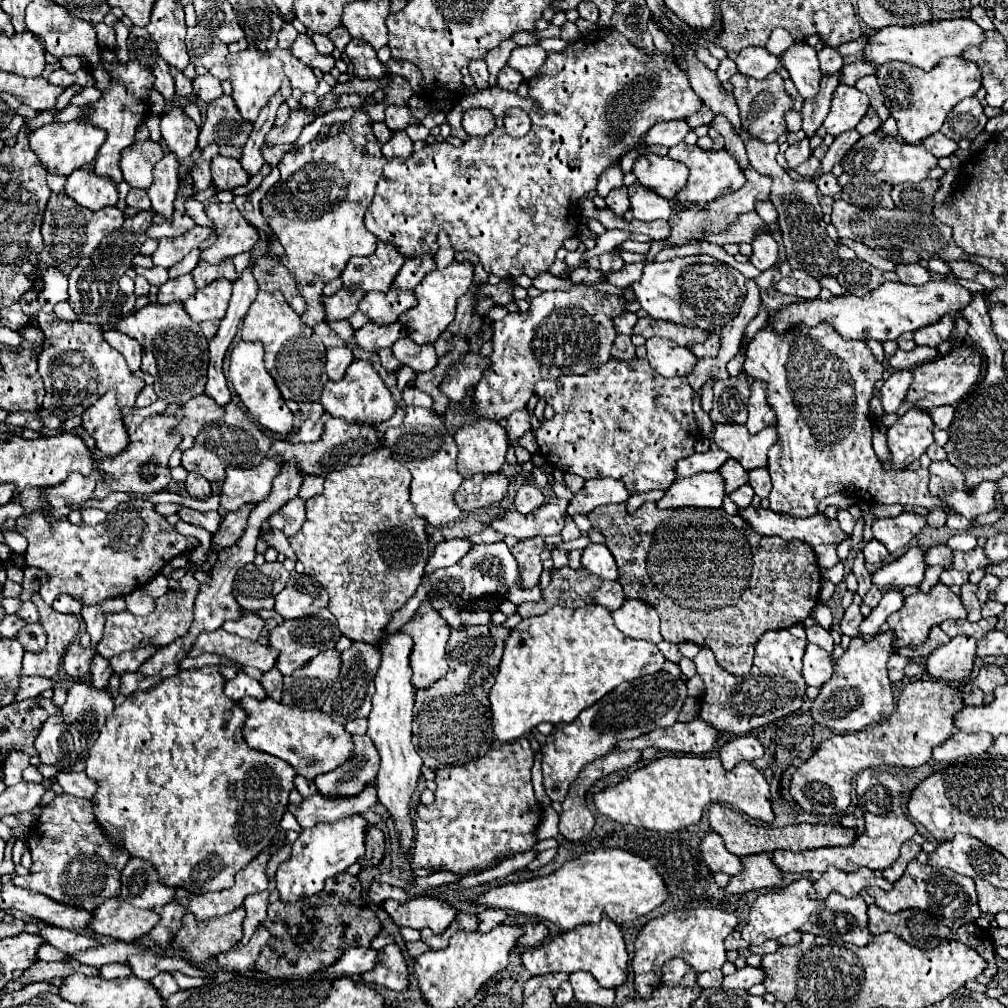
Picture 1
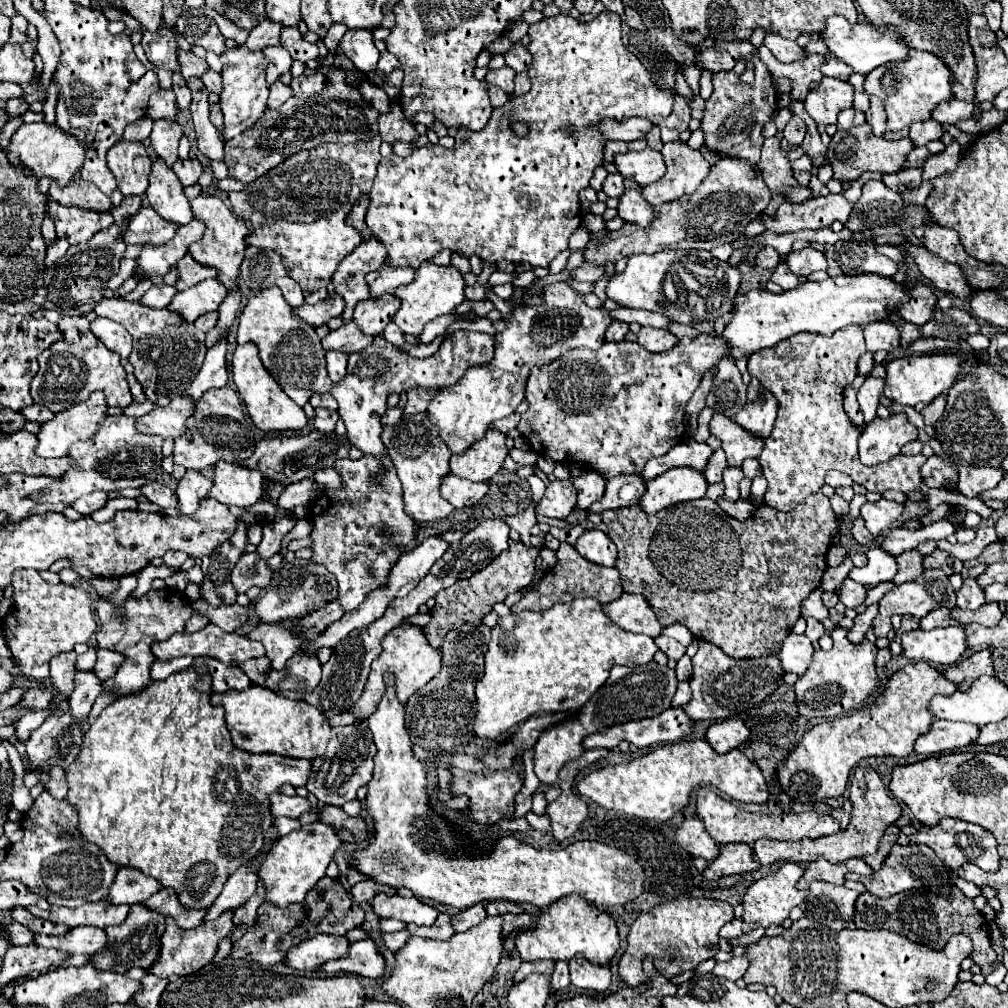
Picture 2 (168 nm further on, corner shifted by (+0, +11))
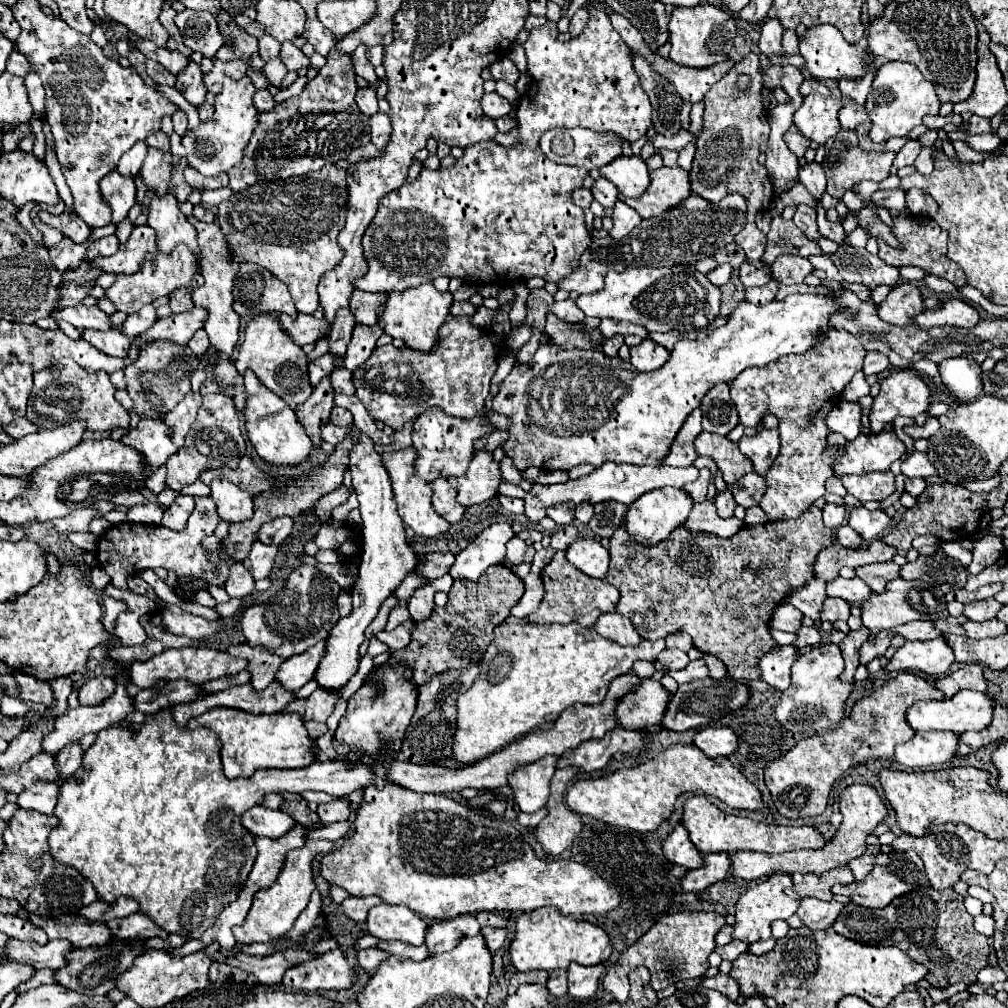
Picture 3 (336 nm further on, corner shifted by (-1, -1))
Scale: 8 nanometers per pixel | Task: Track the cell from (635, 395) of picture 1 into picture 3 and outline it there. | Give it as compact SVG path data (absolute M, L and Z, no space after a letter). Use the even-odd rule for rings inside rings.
M790 294L782 302L770 302L766 306L754 306L742 302L728 318L728 322L696 340L676 342L668 362L654 372L638 372L620 368L620 358L610 358L600 350L564 350L556 344L540 346L528 364L514 366L512 372L500 382L500 390L494 398L492 410L510 418L508 440L502 442L504 454L516 464L518 470L536 466L540 470L570 470L578 464L592 464L594 468L604 462L660 466L658 460L670 448L670 440L682 428L686 416L700 406L702 396L718 382L730 382L734 376L752 366L766 366L788 354L800 354L814 344L822 334L826 316L834 312L834 300L814 294Z

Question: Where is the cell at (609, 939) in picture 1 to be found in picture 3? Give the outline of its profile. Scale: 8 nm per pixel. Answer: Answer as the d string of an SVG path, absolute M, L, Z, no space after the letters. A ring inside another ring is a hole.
M538 908L516 918L516 934L510 942L510 960L516 970L554 970L568 968L570 962L578 962L582 966L602 964L612 954L612 942L606 932L590 922L574 920L570 916L562 916L556 908Z

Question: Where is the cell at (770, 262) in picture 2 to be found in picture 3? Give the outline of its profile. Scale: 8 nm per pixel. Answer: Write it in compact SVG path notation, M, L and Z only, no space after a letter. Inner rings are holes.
M742 264L738 268L738 278L746 288L748 286L762 286L762 284L770 282L770 270L760 270L750 264Z

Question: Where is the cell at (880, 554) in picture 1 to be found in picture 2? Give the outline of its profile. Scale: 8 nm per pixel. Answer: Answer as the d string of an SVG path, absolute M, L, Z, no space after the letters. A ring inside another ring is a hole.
M861 518L853 520L851 534L853 534L853 538L855 538L861 546L869 546L869 544L873 544L873 542L875 542L875 536L865 528L865 522L863 522Z

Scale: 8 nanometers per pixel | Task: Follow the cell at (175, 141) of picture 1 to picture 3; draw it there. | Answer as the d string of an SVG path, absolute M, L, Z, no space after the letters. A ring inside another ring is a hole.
M150 148L140 168L140 178L146 186L146 192L150 196L166 194L170 176L172 176L172 152L160 152L156 148Z

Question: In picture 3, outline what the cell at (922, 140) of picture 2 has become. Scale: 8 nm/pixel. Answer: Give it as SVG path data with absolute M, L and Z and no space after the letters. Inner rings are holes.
M910 140L898 154L896 154L896 160L894 160L894 166L896 168L902 168L902 166L912 166L914 160L918 158L920 154L920 142L918 140Z

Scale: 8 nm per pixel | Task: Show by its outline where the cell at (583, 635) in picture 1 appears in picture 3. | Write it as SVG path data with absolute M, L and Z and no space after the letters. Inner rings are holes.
M504 622L496 626L480 674L456 702L458 728L452 738L452 760L464 766L480 762L542 724L554 722L562 710L576 702L602 702L612 678L630 672L634 660L656 660L662 650L664 640L620 646L580 624L522 626Z

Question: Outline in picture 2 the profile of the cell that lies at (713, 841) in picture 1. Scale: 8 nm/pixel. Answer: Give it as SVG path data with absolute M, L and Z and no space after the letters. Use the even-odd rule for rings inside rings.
M699 816L687 818L679 828L677 828L677 842L681 848L685 848L691 856L705 858L713 862L719 856L719 844L707 834L703 820Z

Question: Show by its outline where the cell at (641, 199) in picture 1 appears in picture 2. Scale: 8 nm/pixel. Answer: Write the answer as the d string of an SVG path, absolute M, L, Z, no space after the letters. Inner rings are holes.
M625 178L625 194L619 198L617 212L625 222L649 224L651 216L655 214L655 206L643 198L641 188L633 180Z

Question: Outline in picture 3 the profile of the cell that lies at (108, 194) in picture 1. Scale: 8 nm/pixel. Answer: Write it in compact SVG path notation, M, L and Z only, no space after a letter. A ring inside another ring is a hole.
M40 212L38 218L40 218L40 222L60 230L72 242L84 242L90 236L90 230L92 230L88 224L84 224L84 220L80 220L80 216L76 216L72 212L64 212L60 216L54 216L54 214L48 214L48 212Z

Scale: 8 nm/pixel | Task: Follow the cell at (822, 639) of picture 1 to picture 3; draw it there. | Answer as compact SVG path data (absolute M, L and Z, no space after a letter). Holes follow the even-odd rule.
M800 626L798 630L796 630L796 642L794 642L794 646L796 648L804 648L804 646L816 646L818 642L820 642L820 632L812 626L812 628L806 628L806 626Z

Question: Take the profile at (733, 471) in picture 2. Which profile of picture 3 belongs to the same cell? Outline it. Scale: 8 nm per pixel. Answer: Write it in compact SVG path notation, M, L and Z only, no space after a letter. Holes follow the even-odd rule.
M726 490L726 492L722 492L722 494L716 494L714 506L716 506L720 518L730 518L730 516L734 516L736 502L734 502L734 496L730 496L730 490Z

